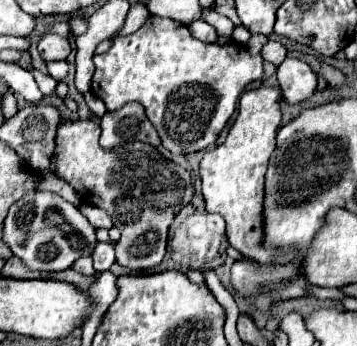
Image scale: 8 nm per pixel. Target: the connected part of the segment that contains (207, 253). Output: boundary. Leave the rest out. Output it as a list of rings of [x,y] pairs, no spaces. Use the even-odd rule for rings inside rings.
[[[195,195],[191,203],[187,203],[179,215],[175,217],[171,229],[169,229],[169,241],[167,241],[167,253],[165,253],[165,259],[149,269],[149,271],[129,271],[129,269],[123,269],[121,265],[117,265],[115,262],[113,267],[109,269],[113,275],[121,277],[121,275],[139,275],[139,273],[157,273],[155,269],[161,269],[161,271],[169,271],[169,269],[177,269],[177,267],[187,267],[187,269],[177,269],[177,271],[183,271],[187,273],[189,269],[199,269],[199,271],[207,271],[207,269],[217,269],[217,265],[223,263],[225,259],[225,251],[223,251],[223,245],[227,247],[227,237],[225,237],[225,221],[223,217],[219,215],[209,215],[205,211],[205,201],[201,195]],[[171,239],[183,239],[183,241],[171,241]],[[185,239],[199,239],[199,241],[185,241]]]

